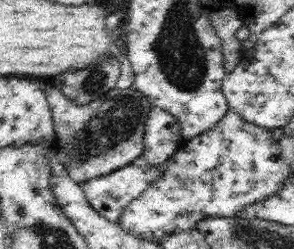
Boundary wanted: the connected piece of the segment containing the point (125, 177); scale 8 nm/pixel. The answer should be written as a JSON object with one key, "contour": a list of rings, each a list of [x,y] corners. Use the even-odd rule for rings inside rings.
{"contour":[[[133,162],[107,175],[102,175],[84,182],[83,192],[85,192],[85,198],[89,200],[89,204],[91,204],[91,207],[95,211],[103,214],[110,222],[117,223],[125,207],[133,199],[137,199],[155,179],[159,179],[165,169],[167,169],[167,162],[161,162],[160,164],[141,164],[140,166],[137,166]]]}

